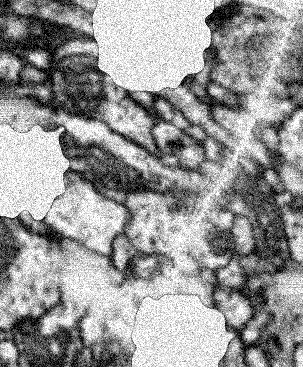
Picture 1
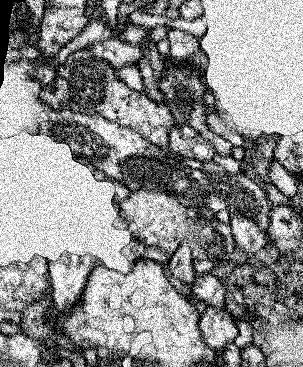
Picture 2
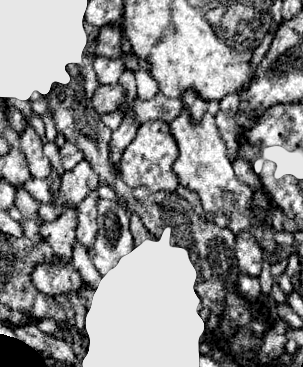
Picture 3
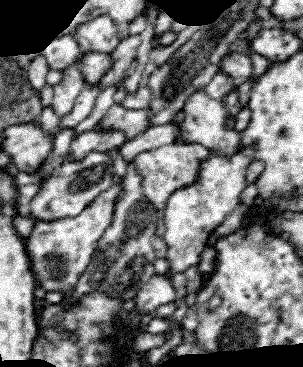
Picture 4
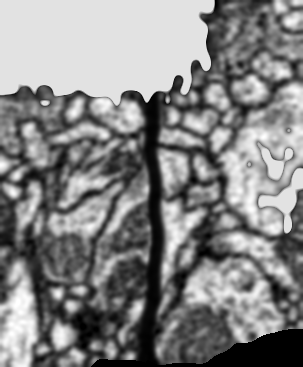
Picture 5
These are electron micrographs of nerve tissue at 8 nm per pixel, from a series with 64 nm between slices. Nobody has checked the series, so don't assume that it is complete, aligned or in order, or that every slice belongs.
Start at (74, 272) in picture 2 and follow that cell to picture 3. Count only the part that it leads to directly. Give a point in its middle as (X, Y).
(300, 50)

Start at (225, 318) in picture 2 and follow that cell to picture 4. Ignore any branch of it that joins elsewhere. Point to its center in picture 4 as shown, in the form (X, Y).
(239, 66)

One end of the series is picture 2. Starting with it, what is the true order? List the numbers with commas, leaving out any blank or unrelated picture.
2, 1, 5, 3, 4

